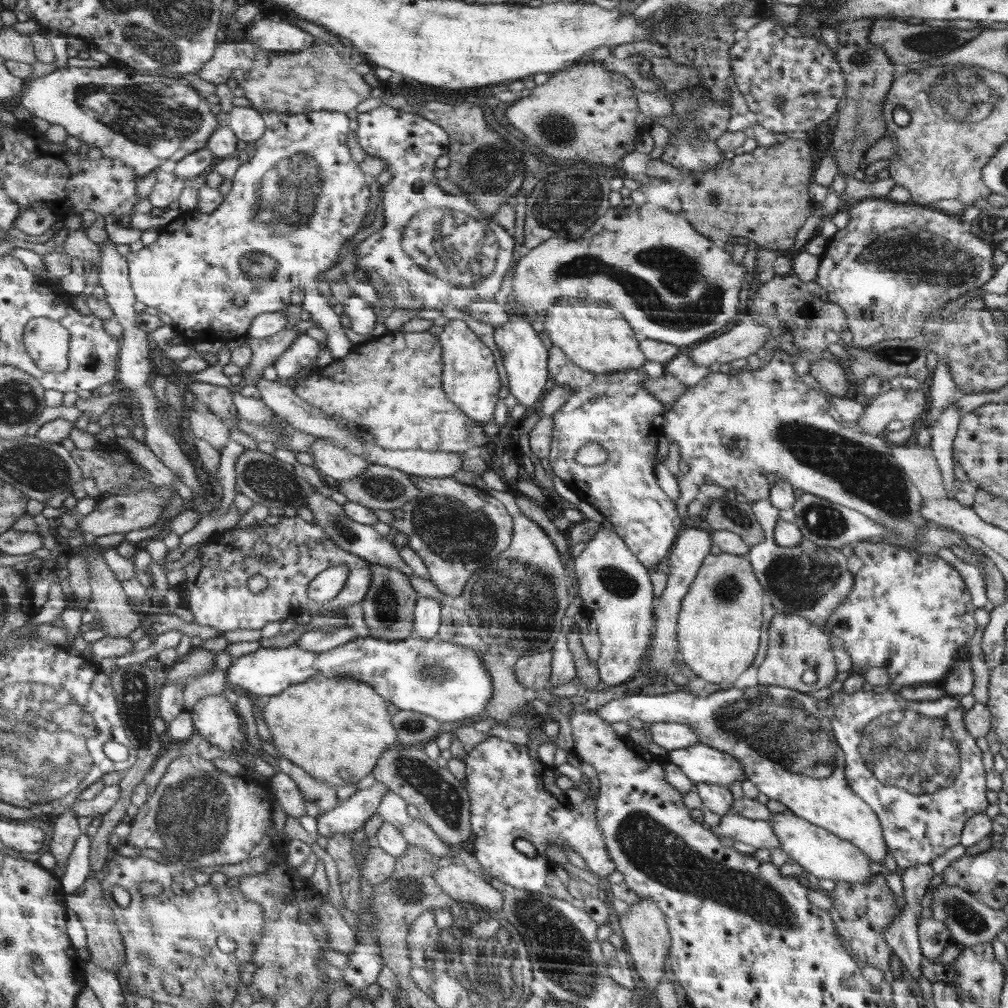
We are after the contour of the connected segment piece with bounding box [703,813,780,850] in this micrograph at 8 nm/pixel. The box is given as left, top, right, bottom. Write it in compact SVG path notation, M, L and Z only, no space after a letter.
M725 814L713 828L703 823L703 828L716 837L730 837L735 842L750 844L754 848L774 849L780 846L769 822L751 820L738 814Z

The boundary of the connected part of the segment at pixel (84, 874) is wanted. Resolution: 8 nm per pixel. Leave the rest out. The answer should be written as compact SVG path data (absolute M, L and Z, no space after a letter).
M80 834L80 838L76 840L76 846L74 846L74 852L68 858L68 866L66 866L66 872L61 880L62 886L69 896L72 896L79 887L84 885L90 875L92 844L90 836Z

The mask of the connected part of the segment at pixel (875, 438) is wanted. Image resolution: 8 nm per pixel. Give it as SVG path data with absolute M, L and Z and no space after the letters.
M776 352L773 354L772 360L768 364L759 367L753 371L743 371L739 374L728 374L719 372L717 369L714 372L710 372L706 378L703 378L695 384L694 386L688 387L676 402L673 403L674 409L668 411L667 418L664 419L664 434L667 438L672 438L676 440L678 444L678 450L680 450L680 458L682 462L686 462L689 472L686 474L678 474L679 490L681 493L681 498L677 502L680 503L680 508L688 508L688 504L691 501L698 500L701 498L699 493L699 487L702 484L718 484L718 486L725 488L727 492L733 499L739 500L746 498L749 500L754 500L754 502L759 500L769 499L772 484L778 482L778 480L786 480L790 482L790 487L792 489L800 489L804 493L809 493L822 499L830 500L836 504L846 506L860 514L864 514L874 521L892 529L892 532L897 532L900 534L904 540L910 540L916 544L916 535L918 535L918 529L920 527L928 527L928 522L924 520L924 516L920 516L920 508L923 506L923 500L919 491L914 487L914 483L910 483L910 480L906 477L897 460L892 456L890 452L890 445L887 444L886 440L880 434L868 434L861 433L855 428L851 429L849 427L844 427L842 423L836 421L830 413L828 413L829 400L824 394L819 391L814 392L810 388L808 392L808 386L800 380L800 376L794 372L795 368L792 368L790 364L790 358L786 352Z

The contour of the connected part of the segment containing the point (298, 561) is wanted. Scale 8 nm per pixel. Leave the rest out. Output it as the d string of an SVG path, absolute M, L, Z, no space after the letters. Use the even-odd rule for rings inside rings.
M298 515L284 517L275 525L226 529L204 541L200 556L185 568L188 579L182 585L176 586L181 598L188 600L189 610L194 614L197 623L214 627L224 633L238 628L262 629L269 622L284 621L303 612L308 612L312 616L328 614L337 608L362 601L366 598L372 582L370 563L363 557L346 552L344 548L338 548L316 524L316 520L309 523ZM242 548L244 548L244 558L249 560L245 561L242 558L240 554ZM266 554L274 558L274 568L268 566ZM246 563L248 567L255 563L258 570L246 570ZM342 564L348 566L350 571L336 597L320 604L308 600L306 591L310 581L326 568ZM256 572L262 576L256 576L256 580L252 580L252 592L250 592L246 588L246 580L252 578Z

